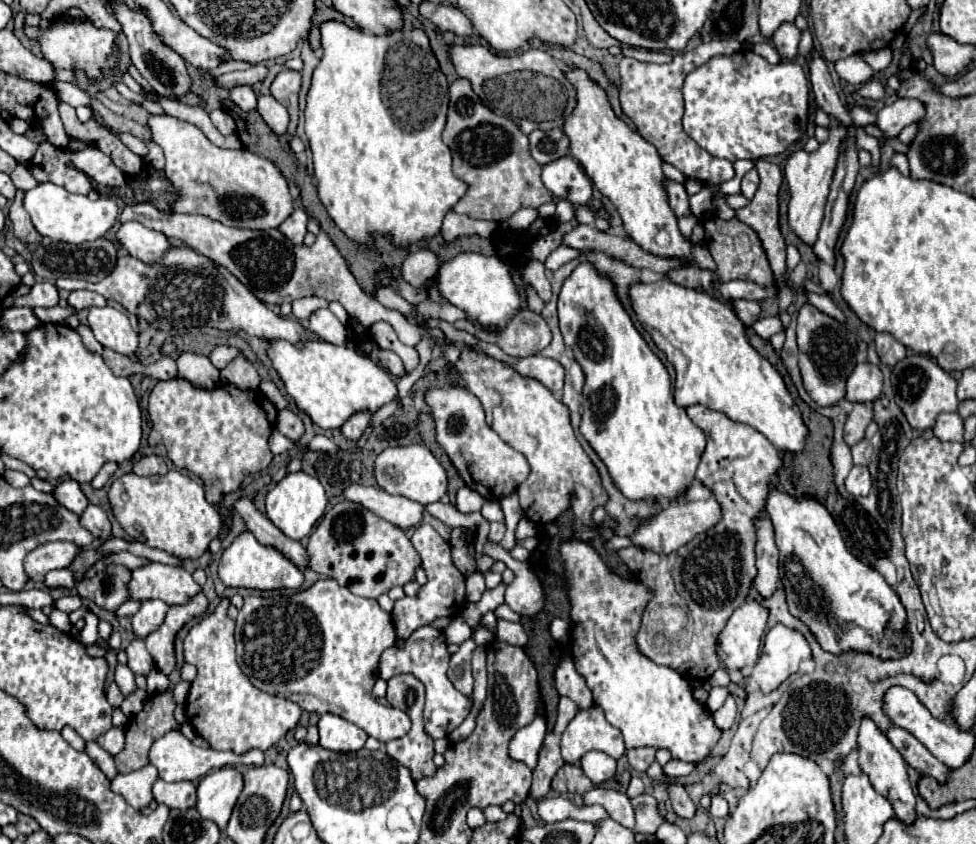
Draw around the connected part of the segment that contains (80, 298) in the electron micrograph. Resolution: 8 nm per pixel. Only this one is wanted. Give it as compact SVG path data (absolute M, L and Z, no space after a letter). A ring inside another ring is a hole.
M72 291L70 297L68 297L68 303L76 309L88 309L92 305L98 305L98 307L104 307L106 305L106 297L102 297L100 293L94 293L94 291Z

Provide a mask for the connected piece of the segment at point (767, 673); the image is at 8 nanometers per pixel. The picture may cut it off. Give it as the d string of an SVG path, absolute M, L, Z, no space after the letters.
M776 625L766 635L764 651L752 669L752 677L768 693L796 673L800 663L808 659L812 659L812 649L806 637L796 629Z

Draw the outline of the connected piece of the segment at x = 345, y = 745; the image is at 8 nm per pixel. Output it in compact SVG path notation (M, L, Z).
M326 713L318 721L320 731L320 745L330 751L358 751L364 747L368 735L354 723Z

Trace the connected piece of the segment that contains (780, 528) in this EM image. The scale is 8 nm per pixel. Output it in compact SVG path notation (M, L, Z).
M772 485L766 499L766 513L774 523L776 545L780 551L780 579L788 595L790 613L800 617L810 627L818 643L830 653L856 649L870 651L874 655L880 655L882 659L904 655L908 651L908 637L906 633L902 633L906 611L898 595L892 591L892 587L886 583L878 569L866 565L848 551L830 511L812 495L794 497Z

